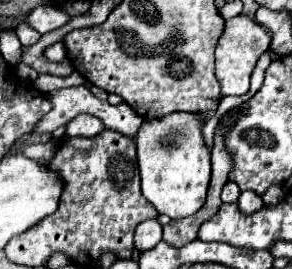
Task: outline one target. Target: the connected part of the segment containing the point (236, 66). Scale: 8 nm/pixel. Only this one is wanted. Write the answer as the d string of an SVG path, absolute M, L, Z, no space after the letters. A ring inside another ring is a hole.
M236 16L226 22L226 30L216 48L216 78L222 84L224 96L240 96L250 88L250 74L264 50L270 46L270 34L256 24L254 18Z

